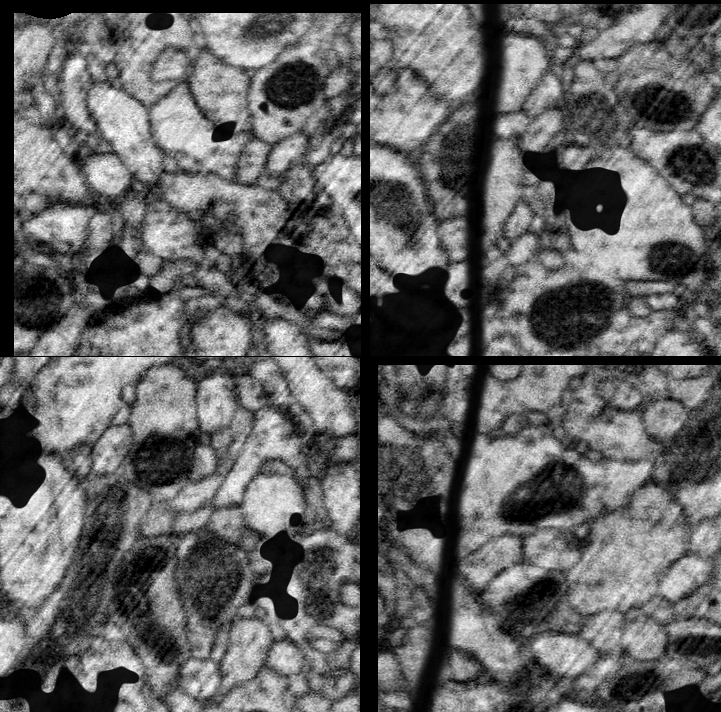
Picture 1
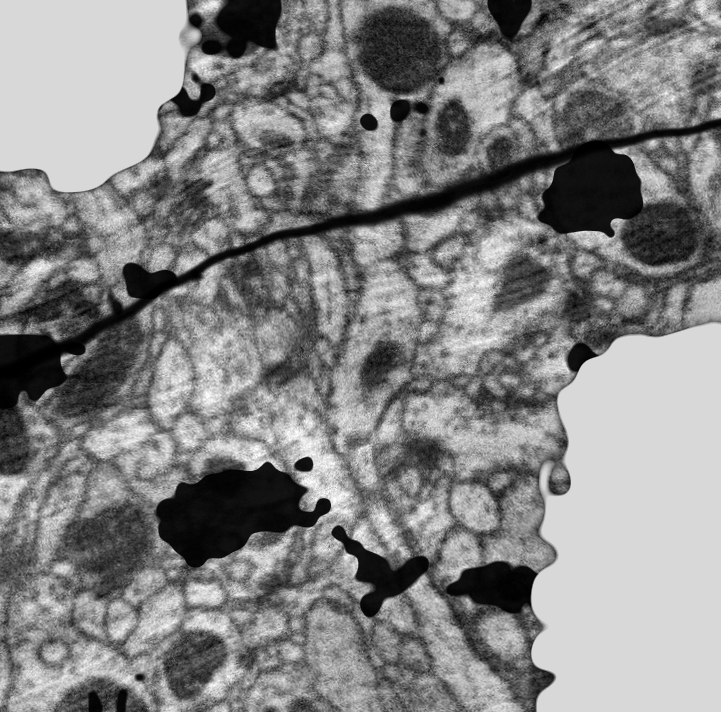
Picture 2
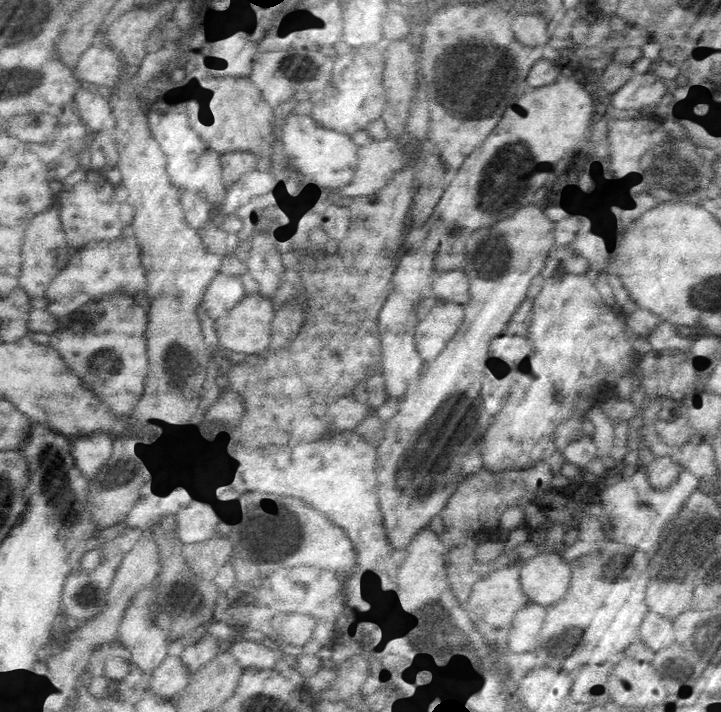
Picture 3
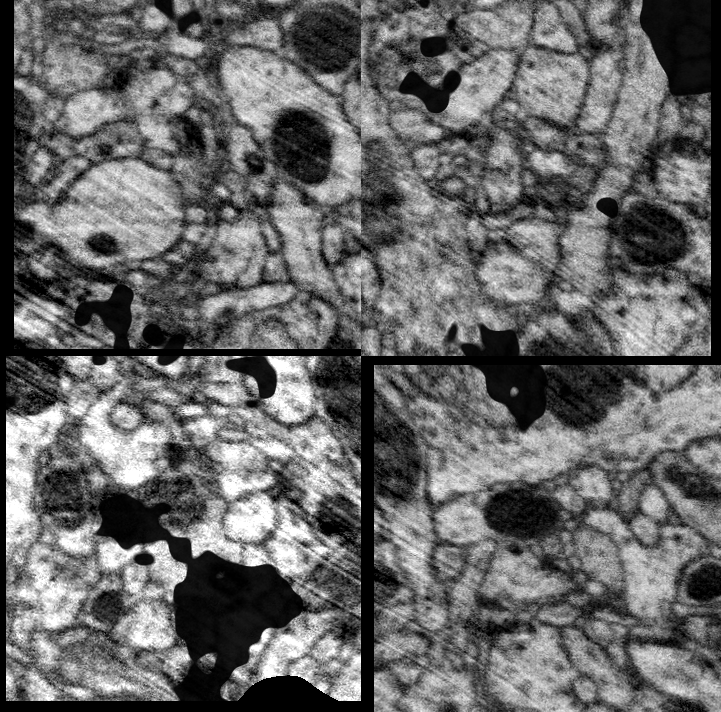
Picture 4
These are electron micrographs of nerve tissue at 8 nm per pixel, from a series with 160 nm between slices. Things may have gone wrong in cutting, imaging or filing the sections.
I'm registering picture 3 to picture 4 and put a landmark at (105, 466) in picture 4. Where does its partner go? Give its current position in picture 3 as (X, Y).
(676, 536)

